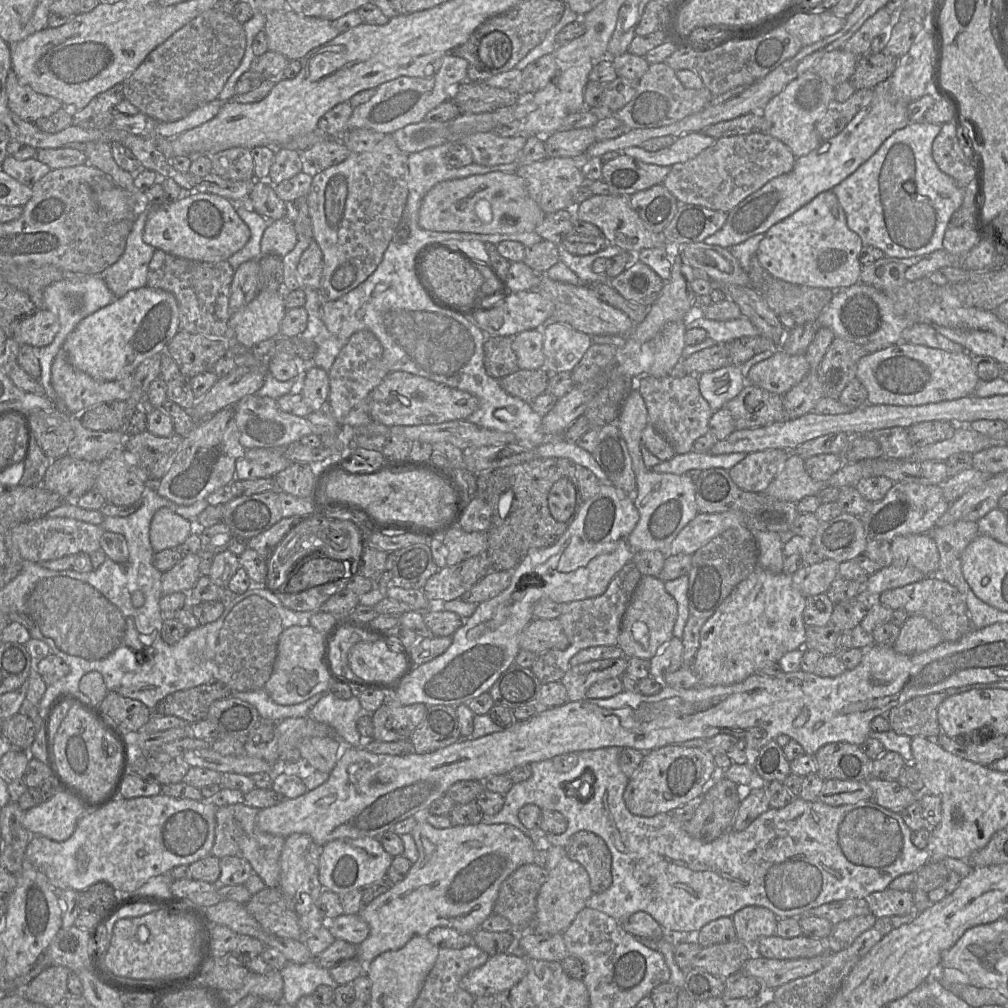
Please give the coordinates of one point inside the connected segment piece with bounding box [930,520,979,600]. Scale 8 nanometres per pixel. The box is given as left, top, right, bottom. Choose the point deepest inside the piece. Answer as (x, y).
(951, 540)

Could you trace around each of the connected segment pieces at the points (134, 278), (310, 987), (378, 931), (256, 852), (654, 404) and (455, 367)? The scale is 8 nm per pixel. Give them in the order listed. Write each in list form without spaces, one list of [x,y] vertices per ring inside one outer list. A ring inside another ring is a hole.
[[[149,205],[148,208],[143,208],[134,220],[133,228],[126,241],[125,250],[119,260],[107,267],[101,273],[102,279],[113,292],[115,298],[124,296],[130,290],[147,286],[149,263],[156,249],[153,246],[146,244],[143,240],[144,227],[150,208],[151,205]]]
[[[313,958],[302,964],[288,962],[280,973],[283,979],[282,1002],[290,1006],[295,1006],[300,997],[312,994],[319,985],[333,989],[338,986],[329,969],[319,966]]]
[[[419,819],[411,835],[419,858],[412,864],[403,880],[364,905],[359,913],[369,926],[368,937],[358,945],[357,959],[370,964],[377,956],[387,951],[396,951],[414,936],[426,936],[436,927],[449,927],[461,933],[473,933],[481,928],[483,921],[493,914],[500,885],[517,868],[532,863],[536,849],[534,841],[510,824],[454,825],[437,829]]]
[[[236,803],[216,809],[215,838],[211,854],[218,859],[235,856],[249,862],[253,872],[264,882],[267,888],[278,888],[280,879],[279,859],[285,843],[282,836],[264,833],[256,826],[258,809]]]
[[[644,375],[636,379],[636,389],[644,399],[648,422],[674,448],[677,454],[693,451],[695,441],[709,431],[709,421],[714,413],[703,397],[697,375],[680,375],[655,378]]]
[[[448,142],[440,146],[431,147],[420,152],[408,154],[408,197],[400,223],[404,222],[408,226],[409,236],[403,242],[393,240],[390,241],[377,269],[364,282],[339,299],[326,302],[323,305],[320,303],[318,289],[302,287],[306,295],[306,303],[304,307],[308,313],[308,322],[306,330],[302,332],[299,337],[302,339],[311,340],[317,345],[317,350],[314,357],[308,361],[304,361],[304,370],[306,372],[312,367],[319,367],[328,373],[333,362],[348,339],[355,332],[368,330],[376,336],[382,345],[384,363],[388,372],[408,372],[473,394],[478,398],[479,406],[467,418],[468,421],[487,429],[511,432],[516,436],[518,444],[526,448],[535,448],[535,452],[539,457],[558,457],[569,459],[577,466],[585,467],[592,471],[600,483],[609,483],[606,474],[596,462],[593,454],[581,448],[575,442],[565,440],[563,435],[554,436],[546,433],[542,428],[543,417],[532,409],[531,404],[521,400],[518,397],[508,394],[500,386],[499,379],[496,379],[487,373],[484,366],[483,350],[487,335],[474,324],[473,318],[466,319],[451,311],[435,306],[427,298],[423,290],[416,270],[416,261],[420,253],[433,244],[454,242],[451,240],[479,240],[483,243],[497,245],[501,241],[511,240],[521,242],[525,247],[530,247],[543,240],[541,236],[534,231],[513,234],[476,234],[466,232],[436,232],[424,230],[419,227],[418,211],[421,201],[425,194],[439,182],[496,171],[513,173],[516,172],[519,166],[518,162],[513,162],[494,166],[482,166],[476,163],[471,163],[464,167],[452,167],[447,163],[447,154],[453,148],[454,144],[455,143]],[[509,406],[515,407],[515,414],[510,414],[507,411],[506,408]]]

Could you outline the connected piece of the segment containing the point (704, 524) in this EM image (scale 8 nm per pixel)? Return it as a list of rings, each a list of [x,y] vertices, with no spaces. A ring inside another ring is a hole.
[[[726,511],[721,513],[698,513],[675,537],[666,551],[661,551],[665,557],[677,554],[693,555],[698,549],[707,544],[729,528],[746,526],[745,516],[741,512]]]

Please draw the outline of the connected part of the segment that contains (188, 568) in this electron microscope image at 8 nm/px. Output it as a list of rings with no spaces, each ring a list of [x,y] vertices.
[[[187,554],[162,575],[162,595],[187,592],[196,584],[199,576],[200,555]]]

